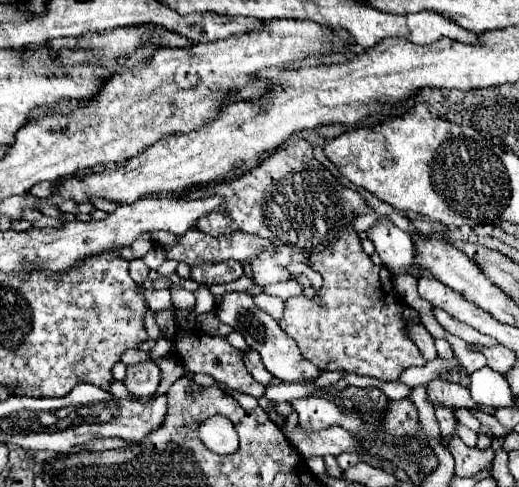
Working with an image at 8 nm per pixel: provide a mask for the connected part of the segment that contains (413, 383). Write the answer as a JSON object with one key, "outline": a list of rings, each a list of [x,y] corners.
{"outline":[[[438,357],[434,363],[426,363],[426,365],[422,365],[422,367],[410,367],[410,369],[406,369],[401,374],[399,382],[410,387],[416,387],[428,383],[428,381],[432,381],[432,379],[436,379],[438,373],[440,373],[440,369],[450,371],[454,383],[460,381],[460,375],[458,375],[460,365],[458,365],[458,363],[448,363],[448,361],[444,361],[444,359]]]}

